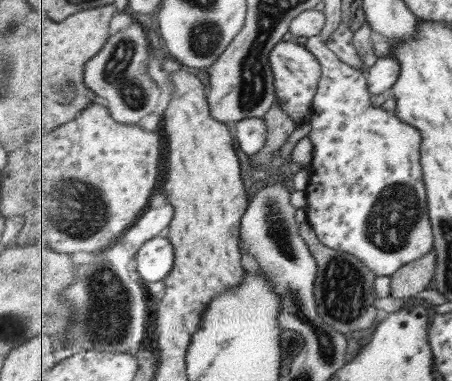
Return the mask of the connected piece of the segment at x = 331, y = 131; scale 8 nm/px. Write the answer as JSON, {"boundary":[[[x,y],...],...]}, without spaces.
{"boundary":[[[317,35],[307,39],[306,47],[318,57],[322,64],[323,74],[319,83],[317,94],[314,98],[313,112],[311,116],[311,130],[308,133],[315,145],[314,159],[309,170],[309,185],[305,189],[307,204],[305,207],[307,219],[319,236],[323,245],[329,246],[337,251],[345,251],[355,255],[363,261],[368,268],[371,268],[377,277],[392,277],[407,264],[423,258],[429,251],[434,249],[434,229],[430,220],[430,212],[427,206],[426,176],[423,175],[421,160],[421,144],[423,135],[419,129],[404,121],[395,111],[387,111],[385,108],[373,106],[371,102],[370,84],[367,83],[367,73],[363,70],[353,68],[346,61],[343,61],[335,54],[328,44],[323,42],[323,37]]]}

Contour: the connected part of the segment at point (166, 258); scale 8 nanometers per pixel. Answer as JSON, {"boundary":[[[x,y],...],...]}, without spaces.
{"boundary":[[[157,236],[140,249],[136,264],[146,283],[164,282],[175,266],[174,245],[168,237]]]}

